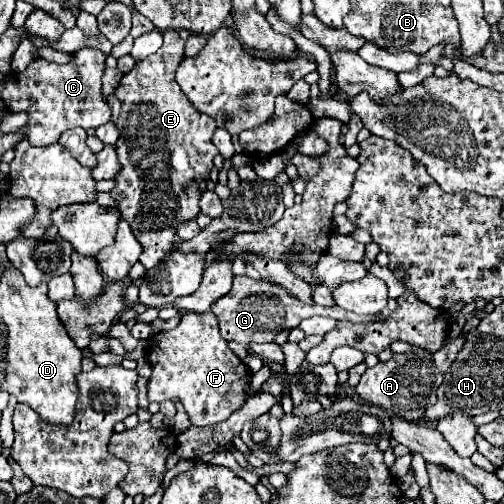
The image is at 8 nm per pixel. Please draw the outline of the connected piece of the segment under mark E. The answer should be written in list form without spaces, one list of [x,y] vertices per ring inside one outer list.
[[[164,31],[164,45],[154,55],[138,61],[114,91],[114,97],[122,103],[122,113],[116,123],[120,131],[116,153],[122,169],[114,177],[116,185],[110,197],[144,247],[140,263],[146,269],[156,267],[162,257],[172,251],[178,225],[198,217],[200,187],[196,177],[206,181],[214,167],[212,161],[218,155],[212,143],[212,135],[218,129],[216,121],[198,113],[174,79],[182,59],[184,41],[178,31]]]

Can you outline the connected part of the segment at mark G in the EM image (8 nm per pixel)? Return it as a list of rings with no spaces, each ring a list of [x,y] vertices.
[[[236,275],[232,289],[224,299],[218,299],[212,305],[212,313],[220,321],[220,335],[226,341],[238,341],[242,345],[248,345],[252,341],[256,343],[268,343],[274,341],[274,337],[282,331],[288,331],[292,327],[298,327],[298,323],[306,317],[314,315],[330,317],[336,320],[346,320],[355,324],[366,324],[376,321],[376,315],[365,316],[346,311],[341,307],[322,307],[320,305],[306,305],[300,299],[292,297],[286,289],[280,289],[280,285],[264,281],[264,279],[250,279],[246,275]]]

